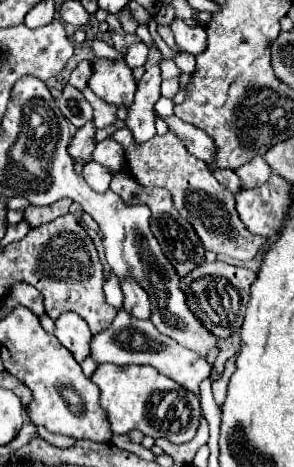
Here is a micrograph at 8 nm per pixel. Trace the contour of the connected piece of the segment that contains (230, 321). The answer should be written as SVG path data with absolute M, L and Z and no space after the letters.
M204 262L192 270L192 274L186 274L180 278L180 288L186 294L188 308L206 330L210 330L216 338L228 338L236 334L244 322L246 304L250 300L250 286L256 280L256 272L246 268L236 268L224 262Z

